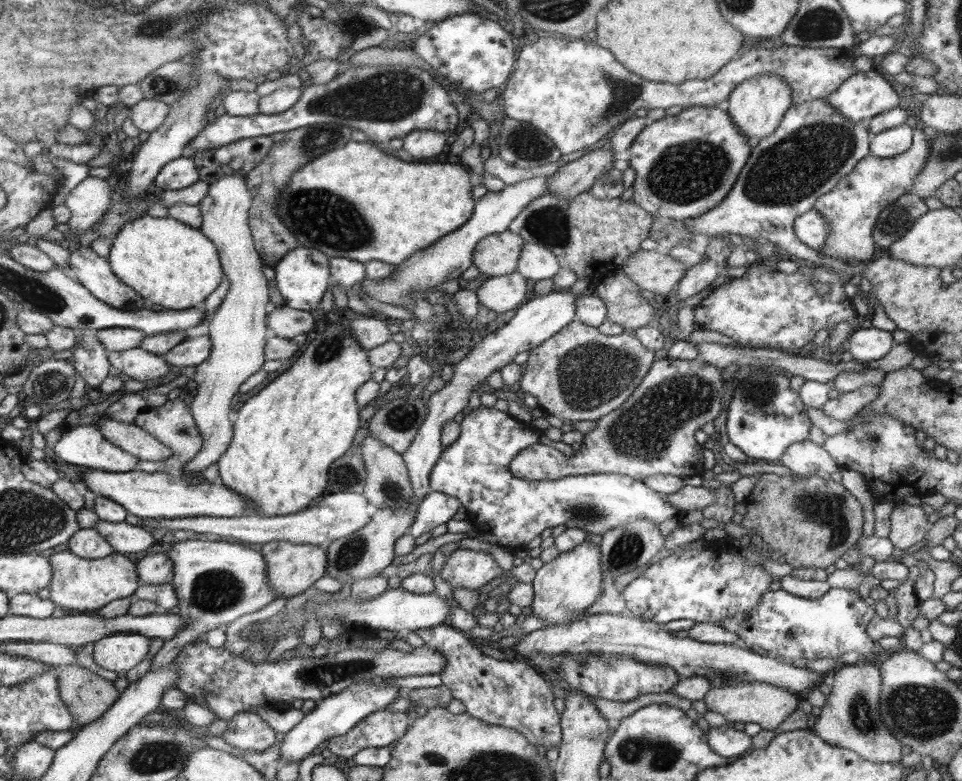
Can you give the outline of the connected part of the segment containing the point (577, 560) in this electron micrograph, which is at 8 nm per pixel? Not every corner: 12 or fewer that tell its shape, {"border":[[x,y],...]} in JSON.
{"border":[[584,541],[543,564],[532,615],[578,620],[602,590],[602,549]]}

